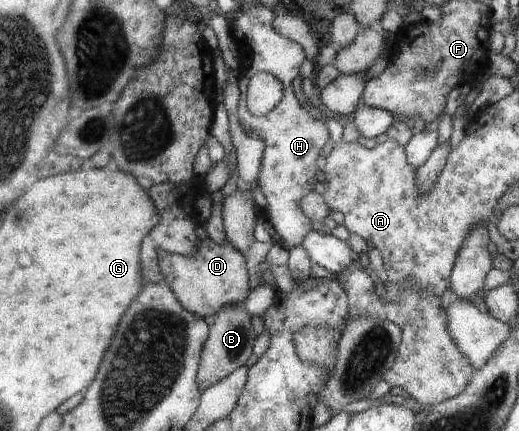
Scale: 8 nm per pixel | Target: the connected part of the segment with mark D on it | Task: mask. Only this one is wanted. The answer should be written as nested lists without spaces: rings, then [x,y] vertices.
[[[208,238],[198,246],[198,254],[184,256],[161,249],[159,260],[162,272],[182,306],[200,318],[211,321],[224,306],[244,305],[250,298],[252,289],[248,284],[246,256],[230,242],[220,246]]]

